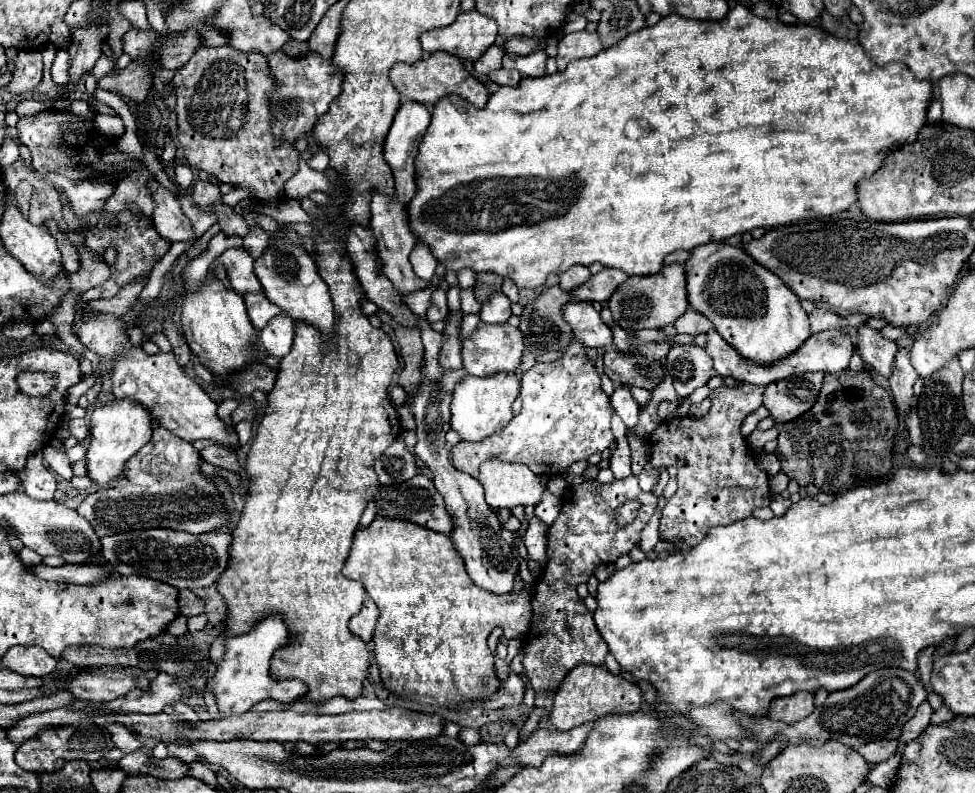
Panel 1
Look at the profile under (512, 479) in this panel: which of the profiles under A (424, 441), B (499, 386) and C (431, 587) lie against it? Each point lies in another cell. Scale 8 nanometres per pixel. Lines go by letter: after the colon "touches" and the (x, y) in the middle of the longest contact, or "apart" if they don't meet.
A: touches (484, 495)
B: apart
C: apart

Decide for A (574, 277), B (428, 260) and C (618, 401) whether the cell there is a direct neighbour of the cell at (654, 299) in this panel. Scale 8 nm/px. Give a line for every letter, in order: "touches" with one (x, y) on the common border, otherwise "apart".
A: apart
B: apart
C: apart

